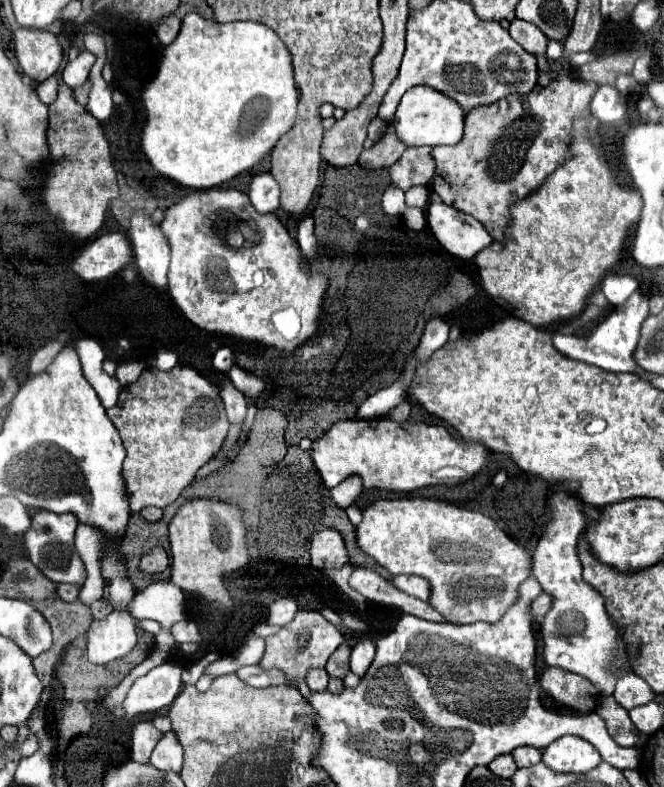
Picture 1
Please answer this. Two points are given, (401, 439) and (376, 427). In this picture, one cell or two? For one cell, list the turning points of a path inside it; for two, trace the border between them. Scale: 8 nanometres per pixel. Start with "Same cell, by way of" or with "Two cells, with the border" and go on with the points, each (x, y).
Same cell, by way of (392, 428)

